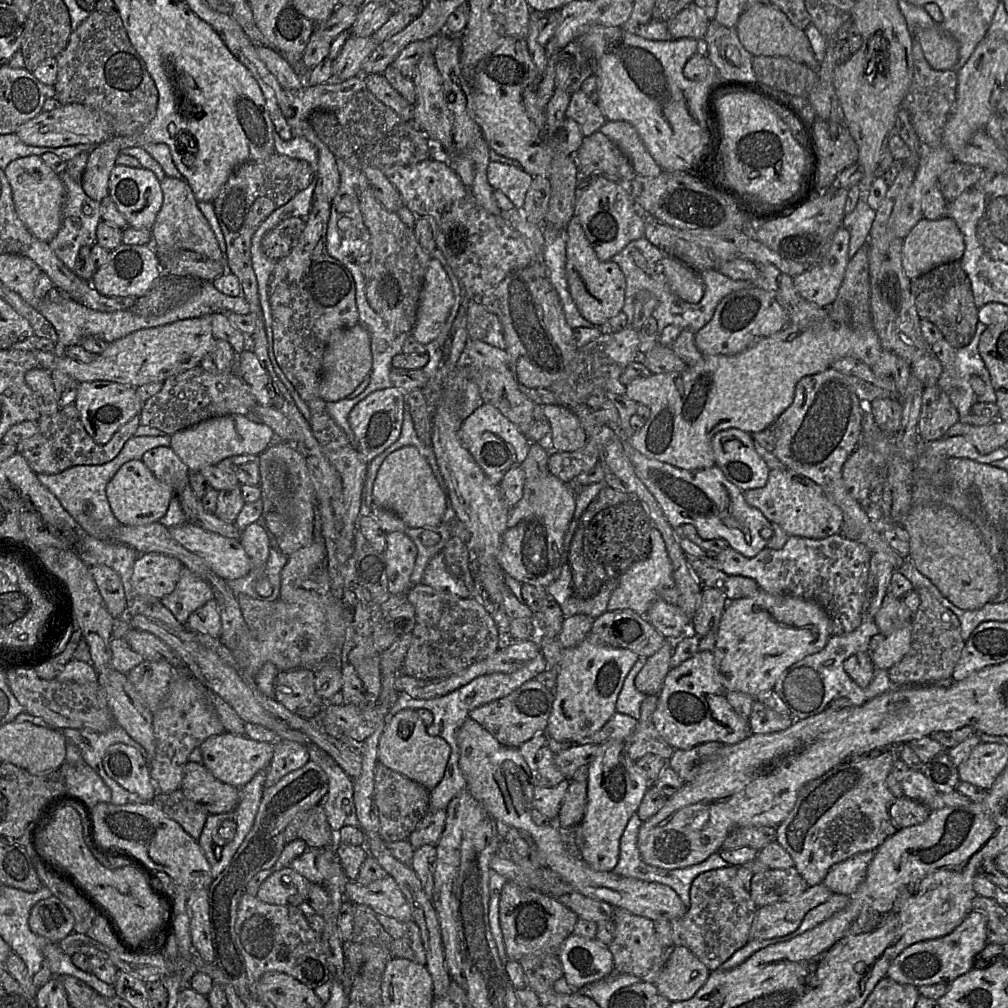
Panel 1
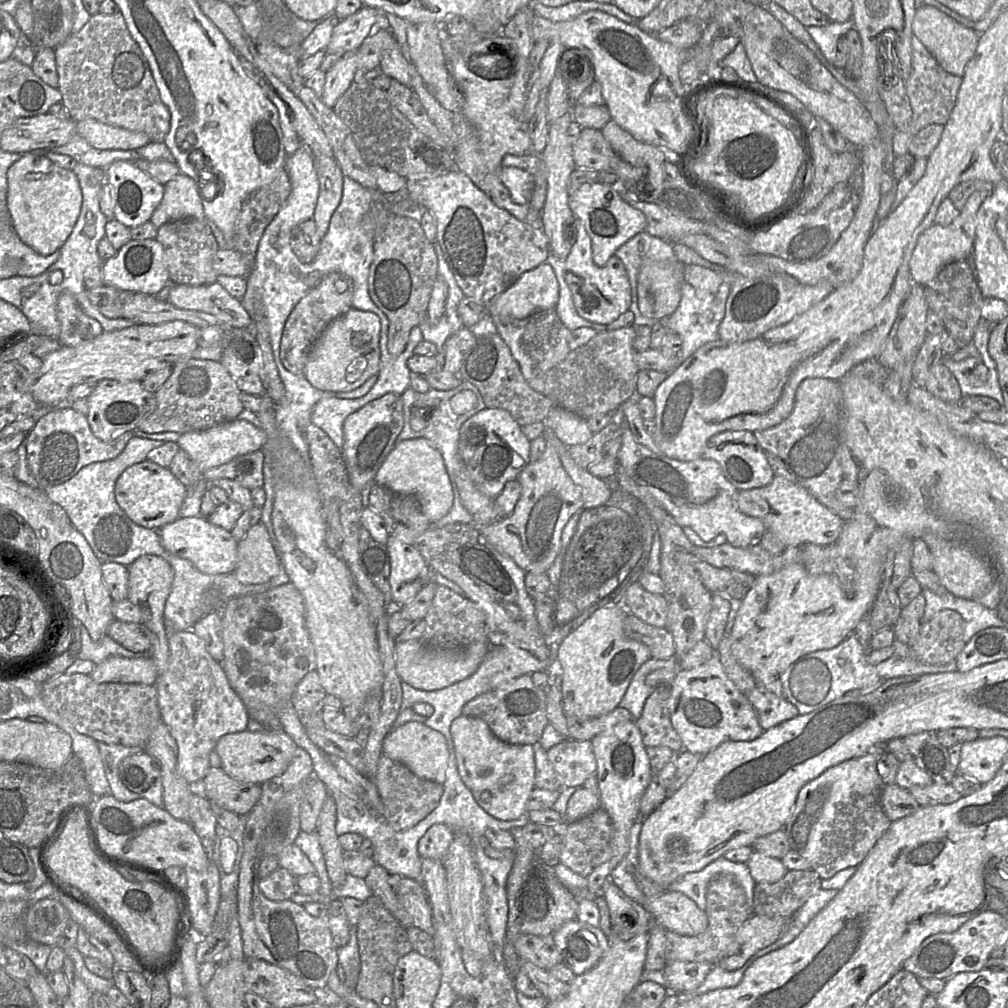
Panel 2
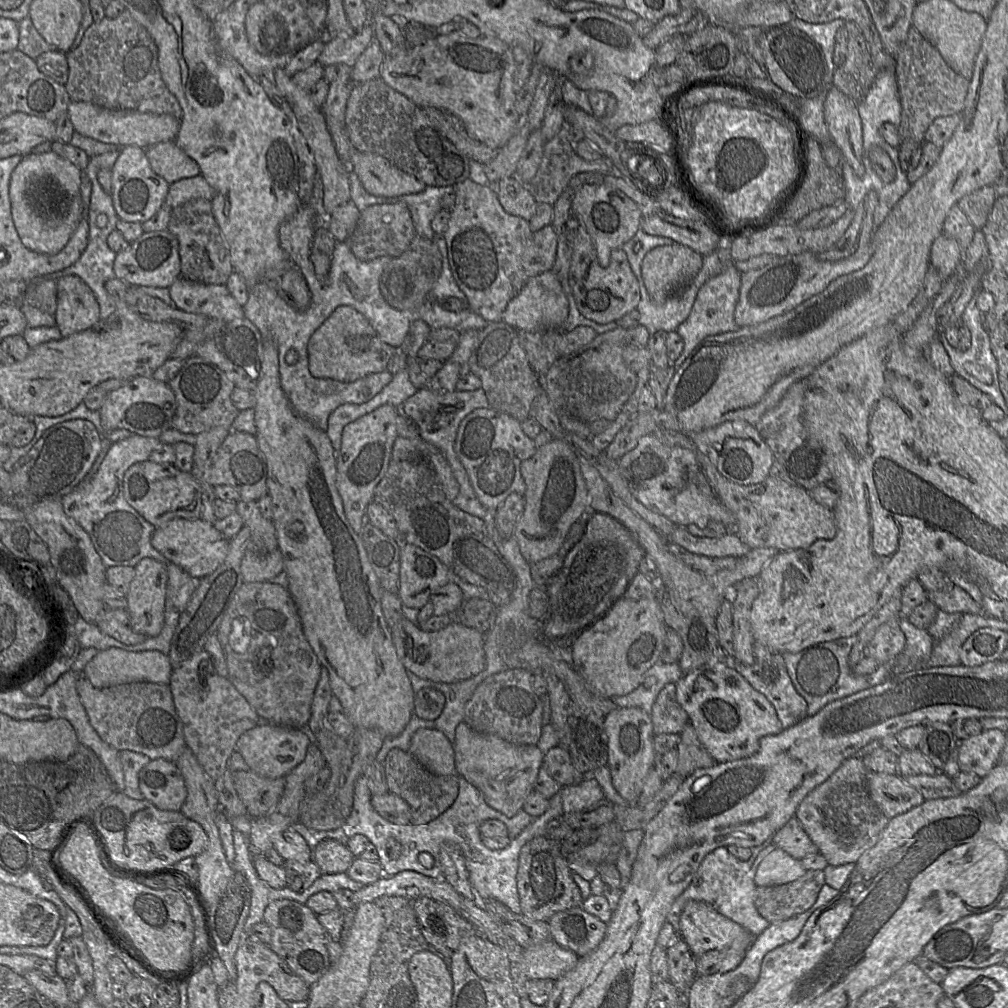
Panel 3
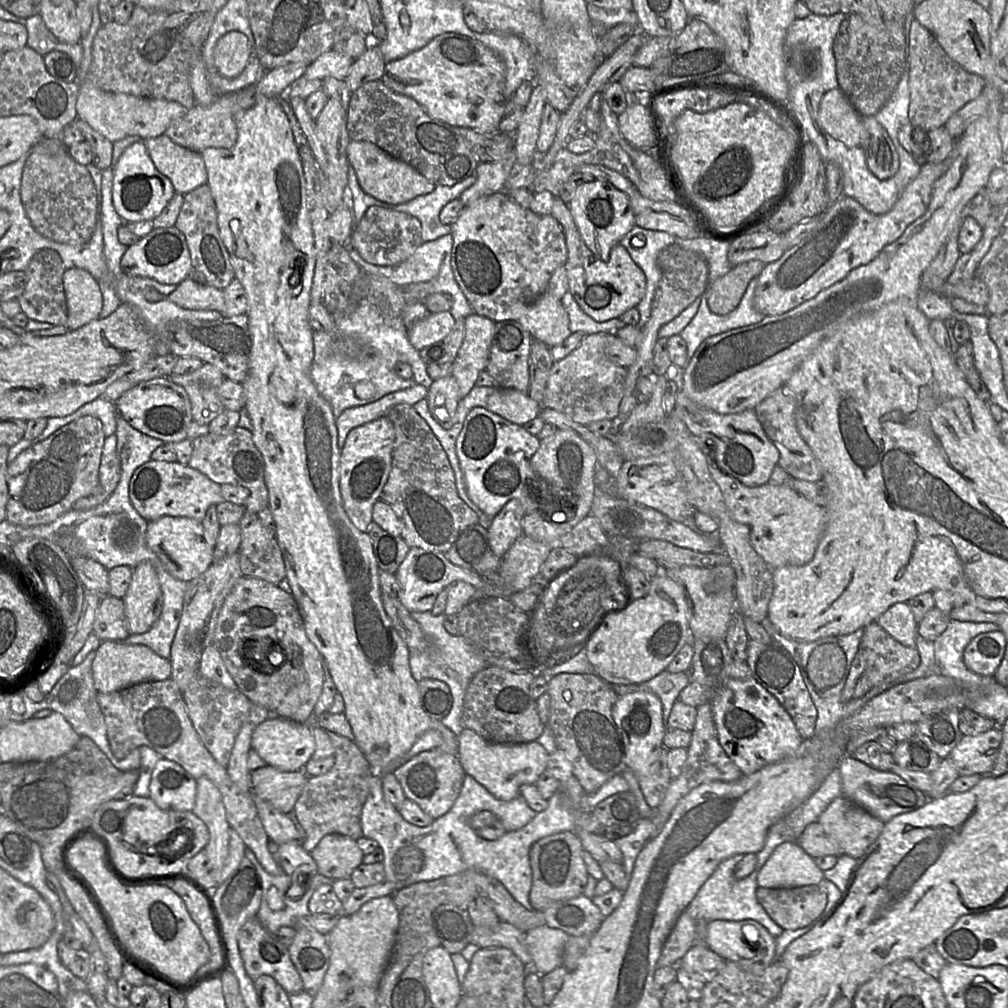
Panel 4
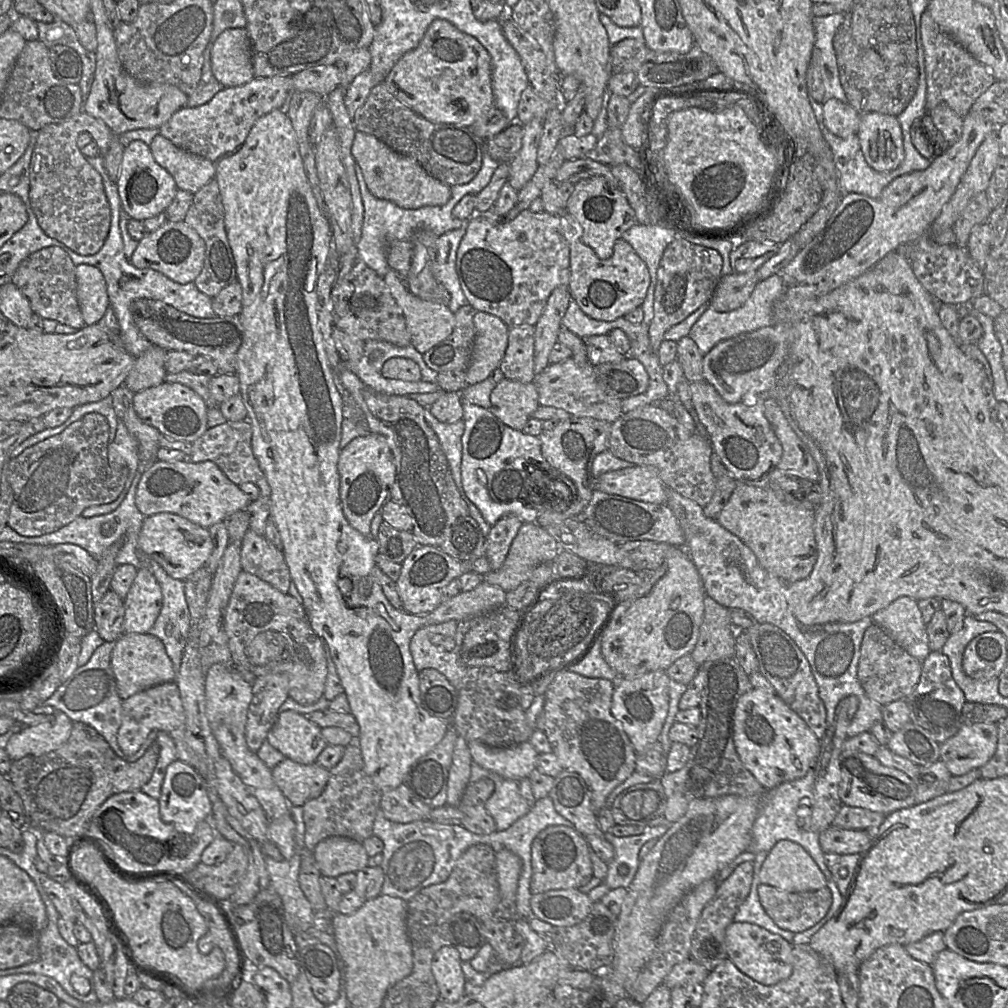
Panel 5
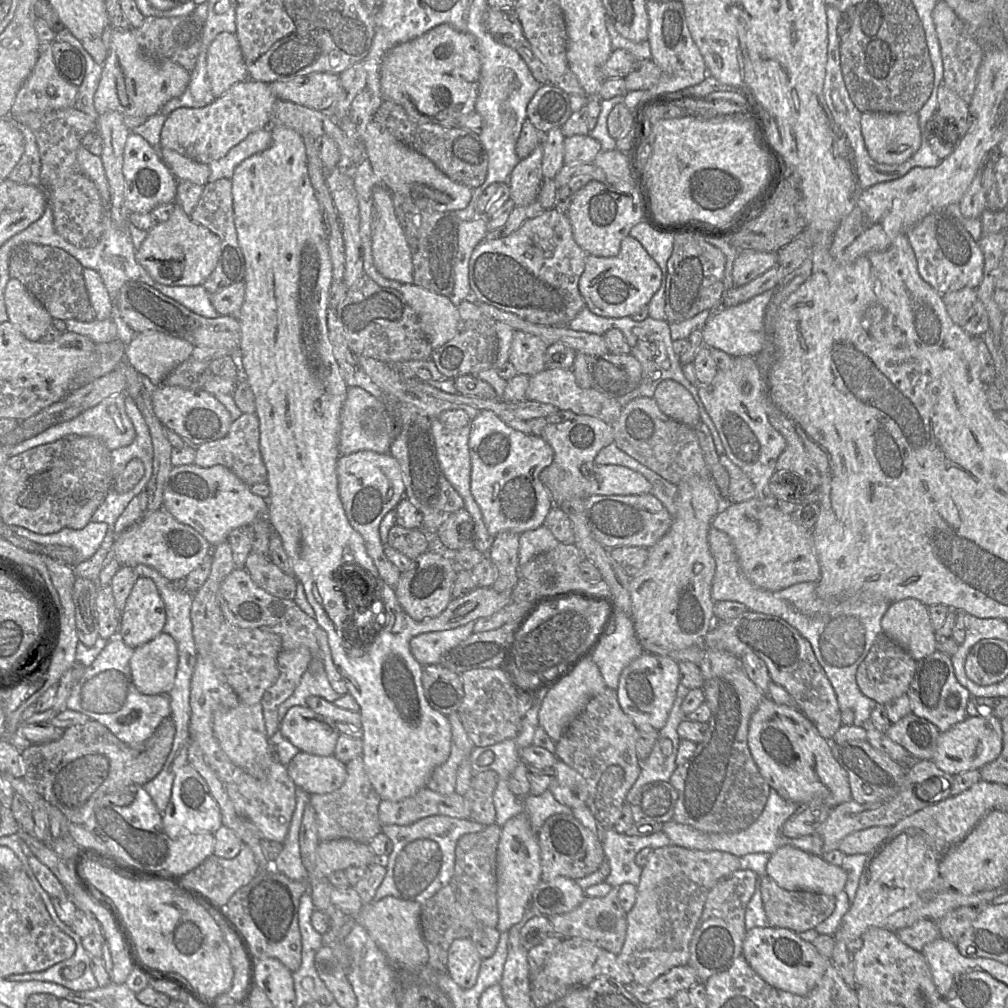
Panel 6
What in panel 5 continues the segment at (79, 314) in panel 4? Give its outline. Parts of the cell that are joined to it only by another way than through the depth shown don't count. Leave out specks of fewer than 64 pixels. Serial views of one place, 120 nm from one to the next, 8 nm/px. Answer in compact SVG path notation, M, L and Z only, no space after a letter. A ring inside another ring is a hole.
M89 264L75 265L76 296L85 325L97 323L110 305L101 271Z

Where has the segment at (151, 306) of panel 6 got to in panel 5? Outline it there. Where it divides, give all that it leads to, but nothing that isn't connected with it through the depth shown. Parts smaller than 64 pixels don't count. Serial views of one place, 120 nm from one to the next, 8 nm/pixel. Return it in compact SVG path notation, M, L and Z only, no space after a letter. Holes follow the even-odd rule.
M150 298L134 300L130 310L135 325L153 345L167 351L186 351L194 356L208 357L217 366L219 373L236 374L236 353L243 340L243 328L239 315L198 318Z

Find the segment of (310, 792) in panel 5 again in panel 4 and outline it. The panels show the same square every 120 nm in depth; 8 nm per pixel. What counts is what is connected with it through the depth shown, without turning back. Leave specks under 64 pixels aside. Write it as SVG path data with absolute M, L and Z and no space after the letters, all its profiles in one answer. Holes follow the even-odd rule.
M265 766L250 772L251 795L264 800L275 809L289 814L305 787L308 776L303 770L285 772Z

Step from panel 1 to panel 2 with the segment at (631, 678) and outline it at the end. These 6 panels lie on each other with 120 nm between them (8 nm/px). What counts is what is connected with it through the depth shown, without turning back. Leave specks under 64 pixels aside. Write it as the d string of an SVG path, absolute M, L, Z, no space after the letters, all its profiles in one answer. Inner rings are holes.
M650 658L637 670L633 676L624 696L619 702L619 707L625 708L633 716L633 720L641 717L644 704L655 688L646 685L645 679L651 672L661 668L678 667L675 658L656 659Z

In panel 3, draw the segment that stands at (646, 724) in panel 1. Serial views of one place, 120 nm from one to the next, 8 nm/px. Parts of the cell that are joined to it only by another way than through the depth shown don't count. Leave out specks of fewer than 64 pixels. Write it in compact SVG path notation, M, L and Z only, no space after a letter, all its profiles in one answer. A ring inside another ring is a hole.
M667 684L659 692L650 713L653 733L680 734L689 723L686 711L676 699L675 684Z

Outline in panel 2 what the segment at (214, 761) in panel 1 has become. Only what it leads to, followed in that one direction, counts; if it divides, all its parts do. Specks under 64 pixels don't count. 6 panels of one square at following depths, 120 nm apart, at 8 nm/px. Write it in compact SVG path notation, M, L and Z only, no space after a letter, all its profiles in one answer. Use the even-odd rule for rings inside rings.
M282 729L279 731L248 730L226 734L215 745L220 758L220 768L232 779L243 783L262 784L282 774L291 763L298 748L294 740Z

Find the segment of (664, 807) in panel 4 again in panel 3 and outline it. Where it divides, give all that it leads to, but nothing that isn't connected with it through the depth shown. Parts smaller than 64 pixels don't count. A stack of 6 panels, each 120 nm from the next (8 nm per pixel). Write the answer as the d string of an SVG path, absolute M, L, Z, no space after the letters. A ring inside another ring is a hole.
M687 724L680 735L681 740L677 746L678 764L676 774L686 779L696 770L710 768L716 764L699 741L691 724Z

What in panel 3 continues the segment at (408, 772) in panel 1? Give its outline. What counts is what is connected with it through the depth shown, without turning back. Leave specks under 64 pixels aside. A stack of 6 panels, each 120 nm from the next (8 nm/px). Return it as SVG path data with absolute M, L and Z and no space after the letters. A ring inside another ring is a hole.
M435 728L418 729L412 736L408 752L435 775L456 774L453 744Z

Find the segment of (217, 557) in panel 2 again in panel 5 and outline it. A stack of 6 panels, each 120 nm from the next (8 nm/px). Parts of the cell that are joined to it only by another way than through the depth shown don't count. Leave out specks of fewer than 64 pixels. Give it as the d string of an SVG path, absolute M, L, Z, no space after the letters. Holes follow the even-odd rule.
M170 512L147 516L142 524L138 544L142 551L155 559L167 574L183 581L204 567L212 552L212 540L207 528Z

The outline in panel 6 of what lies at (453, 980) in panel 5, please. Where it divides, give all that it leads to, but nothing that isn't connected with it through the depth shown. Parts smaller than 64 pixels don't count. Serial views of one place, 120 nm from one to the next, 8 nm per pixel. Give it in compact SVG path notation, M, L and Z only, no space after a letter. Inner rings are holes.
M469 938L456 939L448 950L447 973L463 989L472 988L483 958Z

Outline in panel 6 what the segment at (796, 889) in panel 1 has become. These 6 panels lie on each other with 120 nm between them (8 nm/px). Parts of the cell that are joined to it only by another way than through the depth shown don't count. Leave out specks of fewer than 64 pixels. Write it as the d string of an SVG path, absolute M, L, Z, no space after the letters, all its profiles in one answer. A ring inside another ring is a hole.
M767 875L763 876L760 881L760 893L770 927L787 928L797 934L815 929L835 909L835 896L806 891L788 891L781 888Z

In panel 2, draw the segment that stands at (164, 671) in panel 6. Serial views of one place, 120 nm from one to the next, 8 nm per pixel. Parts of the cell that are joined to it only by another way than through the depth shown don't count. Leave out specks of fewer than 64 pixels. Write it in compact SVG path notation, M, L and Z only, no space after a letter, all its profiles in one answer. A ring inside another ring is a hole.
M150 655L140 658L112 656L95 665L90 676L97 683L156 685L159 672Z

